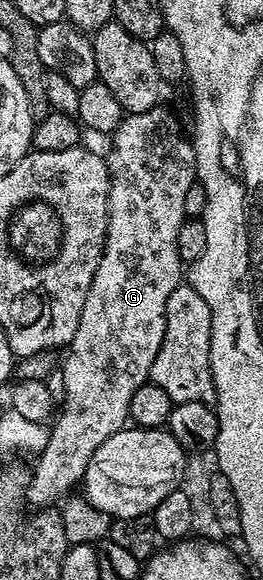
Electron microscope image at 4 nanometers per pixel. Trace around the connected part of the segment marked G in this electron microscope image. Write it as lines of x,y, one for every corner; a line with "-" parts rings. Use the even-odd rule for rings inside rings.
159,105
148,109
148,113
126,115
109,140
110,155
105,156
106,168
110,171
106,240
80,313
76,337
70,339
66,359
64,355
60,363
64,373
64,401
49,428
44,449
37,452
34,471
32,467
29,472
26,503
34,509
50,509
65,500
73,492
70,490
83,482
85,469
96,449
127,426
132,393
149,380
152,361
156,361
156,353
160,353
164,341
166,302
184,279
184,264
176,253
176,233
180,233
180,225
188,218
184,197
196,181
194,144
187,132
186,135
182,132
177,117
164,107

